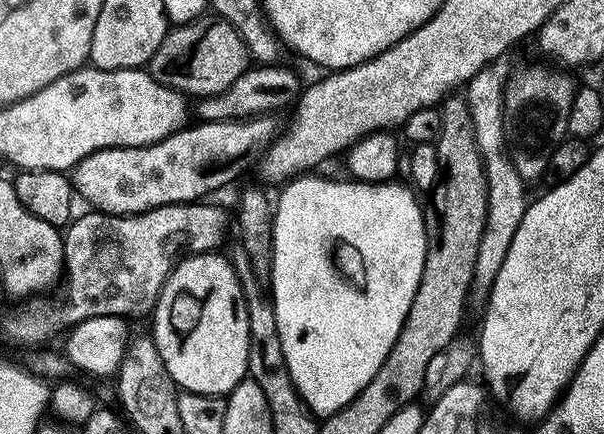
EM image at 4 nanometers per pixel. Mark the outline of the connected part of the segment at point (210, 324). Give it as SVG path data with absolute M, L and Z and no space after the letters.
M222 252L214 253L195 253L191 257L184 257L175 270L167 276L167 282L163 284L163 290L159 292L159 296L154 298L155 318L151 321L151 329L149 336L154 339L157 351L161 355L161 363L165 363L165 371L169 371L169 375L175 386L178 386L184 393L200 393L201 395L213 395L214 397L222 397L230 395L237 387L237 383L241 383L247 376L247 360L249 359L249 315L247 314L247 304L243 298L243 288L239 282L239 277L235 273L230 260L226 256L222 257Z

